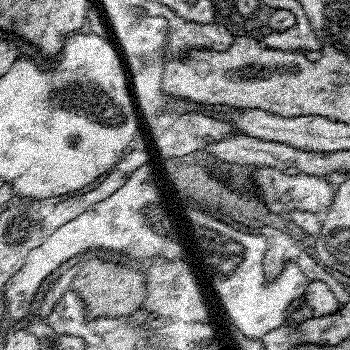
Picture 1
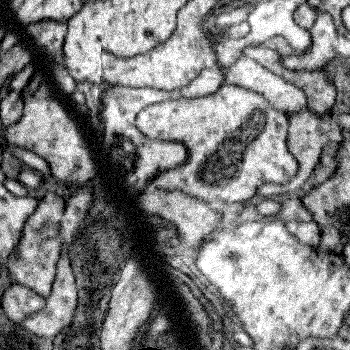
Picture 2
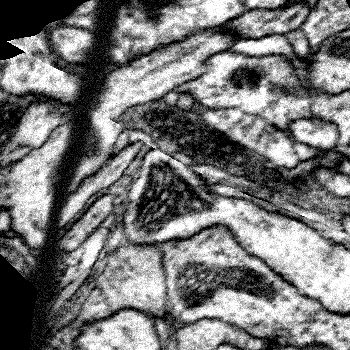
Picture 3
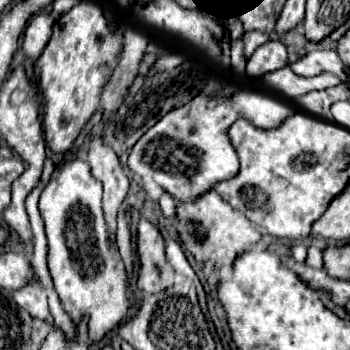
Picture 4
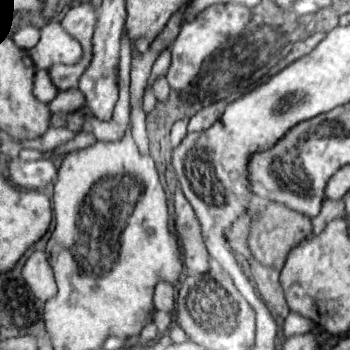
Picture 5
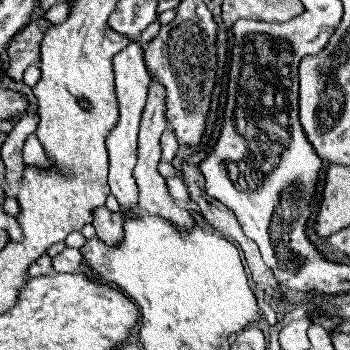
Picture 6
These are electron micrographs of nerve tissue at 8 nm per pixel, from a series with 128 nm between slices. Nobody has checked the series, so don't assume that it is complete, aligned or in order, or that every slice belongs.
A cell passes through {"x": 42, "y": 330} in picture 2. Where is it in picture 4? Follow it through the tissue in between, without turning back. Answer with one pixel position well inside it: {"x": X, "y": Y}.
{"x": 33, "y": 297}

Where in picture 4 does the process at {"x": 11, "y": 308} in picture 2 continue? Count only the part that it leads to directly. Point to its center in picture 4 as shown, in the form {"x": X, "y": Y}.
{"x": 11, "y": 270}

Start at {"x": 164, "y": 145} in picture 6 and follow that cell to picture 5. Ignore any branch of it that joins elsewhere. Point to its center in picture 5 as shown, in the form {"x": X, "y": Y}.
{"x": 194, "y": 40}

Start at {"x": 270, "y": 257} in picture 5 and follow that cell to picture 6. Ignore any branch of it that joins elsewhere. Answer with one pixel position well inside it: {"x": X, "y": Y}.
{"x": 343, "y": 205}

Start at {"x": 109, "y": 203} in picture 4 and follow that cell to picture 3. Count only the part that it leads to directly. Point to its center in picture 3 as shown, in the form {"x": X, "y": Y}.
{"x": 152, "y": 75}

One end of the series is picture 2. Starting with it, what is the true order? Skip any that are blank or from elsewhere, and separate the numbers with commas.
2, 4, 3, 5, 1, 6

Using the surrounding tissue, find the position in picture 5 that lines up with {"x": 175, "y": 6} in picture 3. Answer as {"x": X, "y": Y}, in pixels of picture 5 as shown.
{"x": 74, "y": 34}

